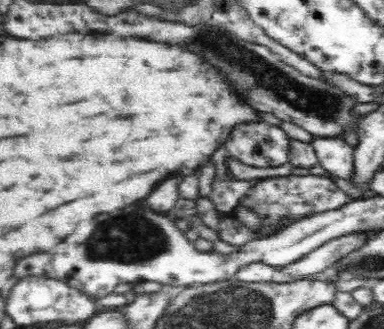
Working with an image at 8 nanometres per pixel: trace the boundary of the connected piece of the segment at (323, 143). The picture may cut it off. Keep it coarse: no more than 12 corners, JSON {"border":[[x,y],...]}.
{"border":[[340,134],[316,136],[317,163],[348,180],[353,148]]}

